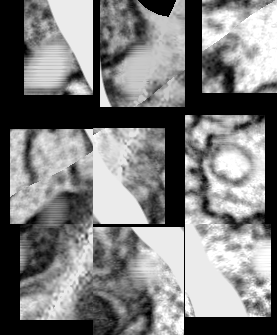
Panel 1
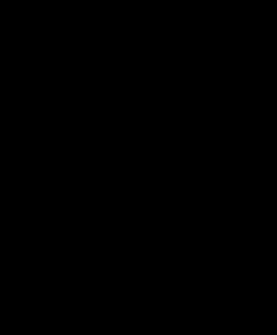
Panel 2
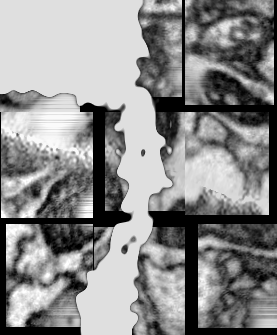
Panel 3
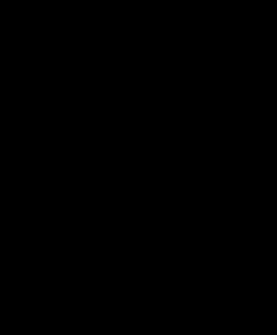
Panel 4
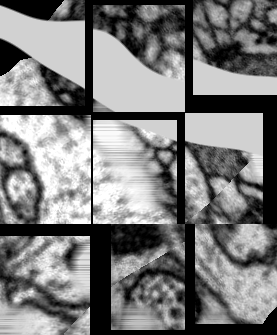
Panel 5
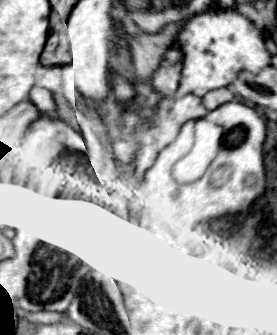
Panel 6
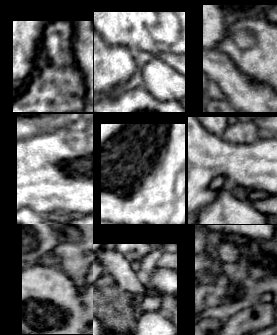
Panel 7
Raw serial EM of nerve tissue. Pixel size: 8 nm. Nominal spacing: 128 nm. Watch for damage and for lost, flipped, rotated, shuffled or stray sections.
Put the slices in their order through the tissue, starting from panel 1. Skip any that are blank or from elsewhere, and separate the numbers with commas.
1, 6, 3, 7, 5

